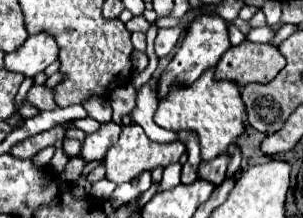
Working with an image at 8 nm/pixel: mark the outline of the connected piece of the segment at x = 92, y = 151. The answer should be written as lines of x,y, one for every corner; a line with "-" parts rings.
108,121
108,123
102,123
102,127
88,135
84,141
82,141
82,151
80,155
86,159
86,161
94,161
94,159
104,159
104,155
108,153
110,145
114,145
114,141
118,141
118,135
120,135
120,125
114,123
114,121

